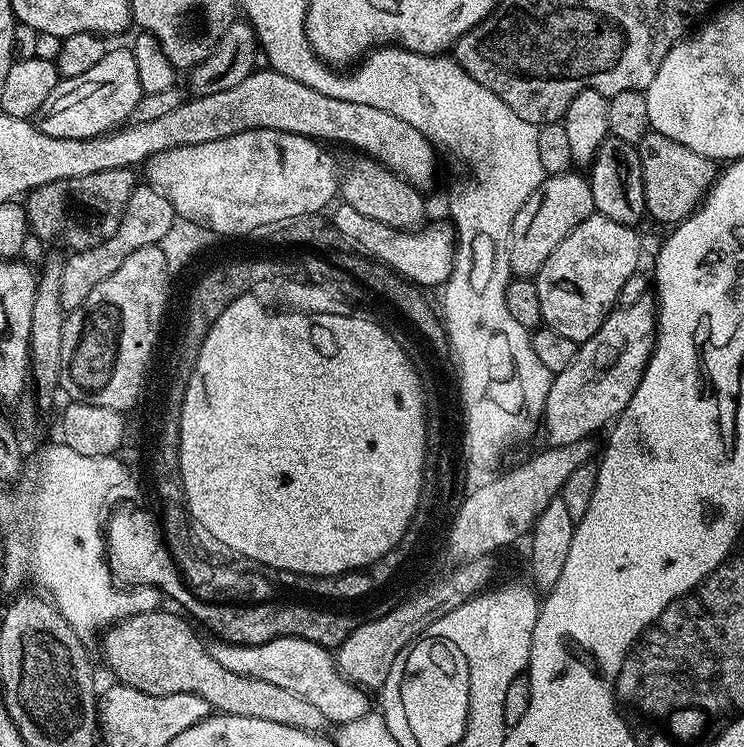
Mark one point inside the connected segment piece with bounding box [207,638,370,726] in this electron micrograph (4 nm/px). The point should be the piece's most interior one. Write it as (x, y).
(304, 668)

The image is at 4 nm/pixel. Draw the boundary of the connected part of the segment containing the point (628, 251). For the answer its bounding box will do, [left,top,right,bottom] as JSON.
[534,214,640,345]

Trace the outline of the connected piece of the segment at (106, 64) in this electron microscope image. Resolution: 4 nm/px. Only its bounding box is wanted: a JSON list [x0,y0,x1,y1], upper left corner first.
[34,50,141,140]

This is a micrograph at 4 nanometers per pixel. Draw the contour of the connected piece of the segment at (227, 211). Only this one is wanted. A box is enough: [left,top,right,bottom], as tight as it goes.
[146,128,337,238]

